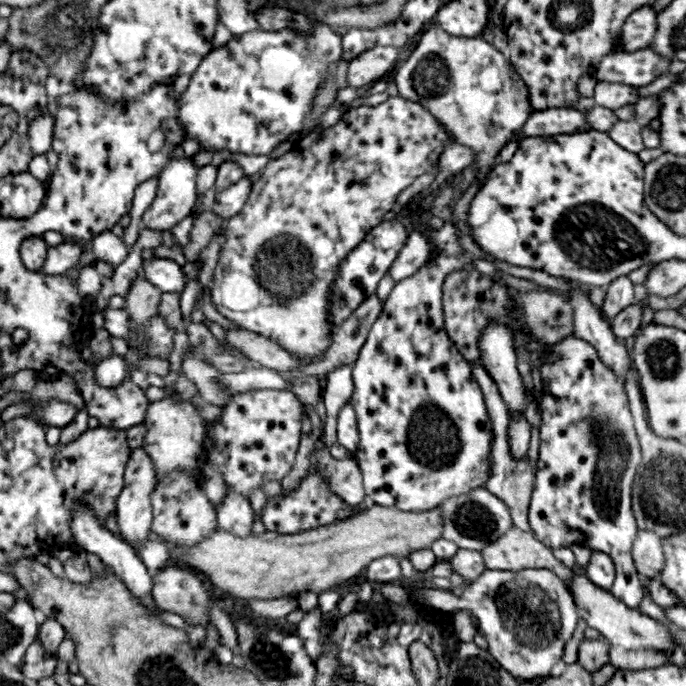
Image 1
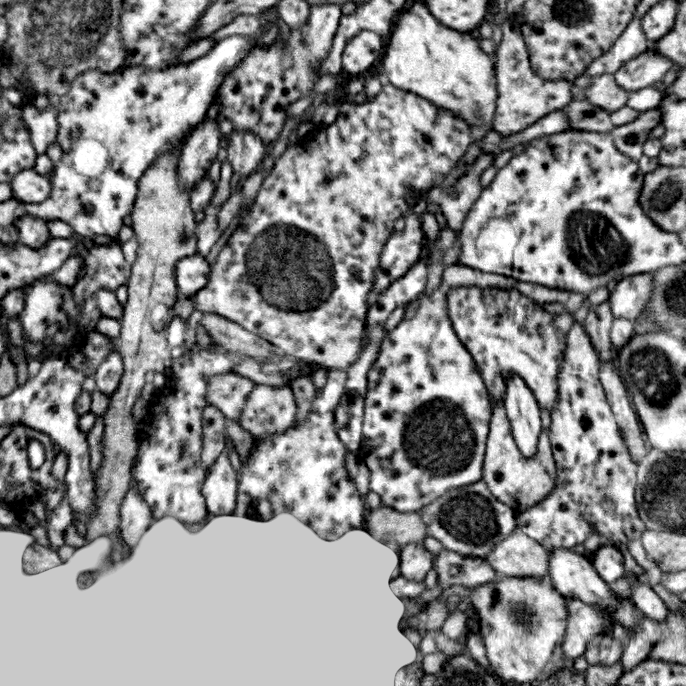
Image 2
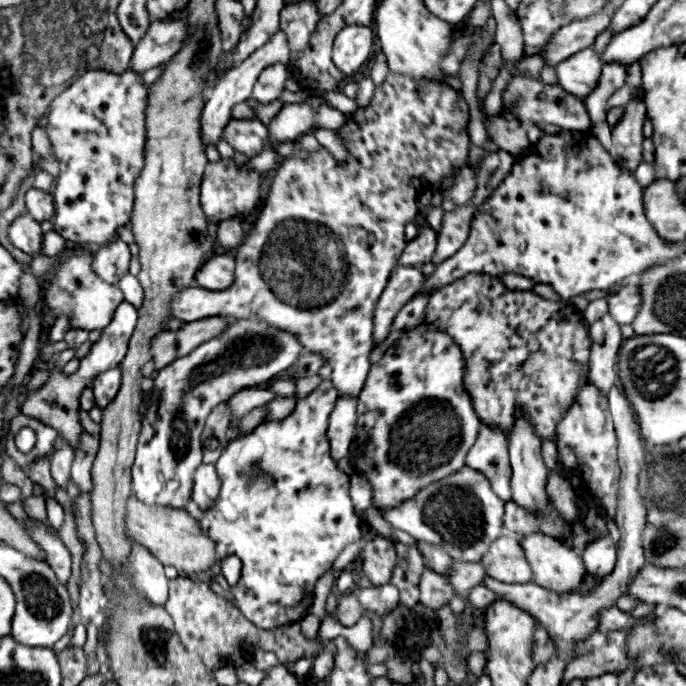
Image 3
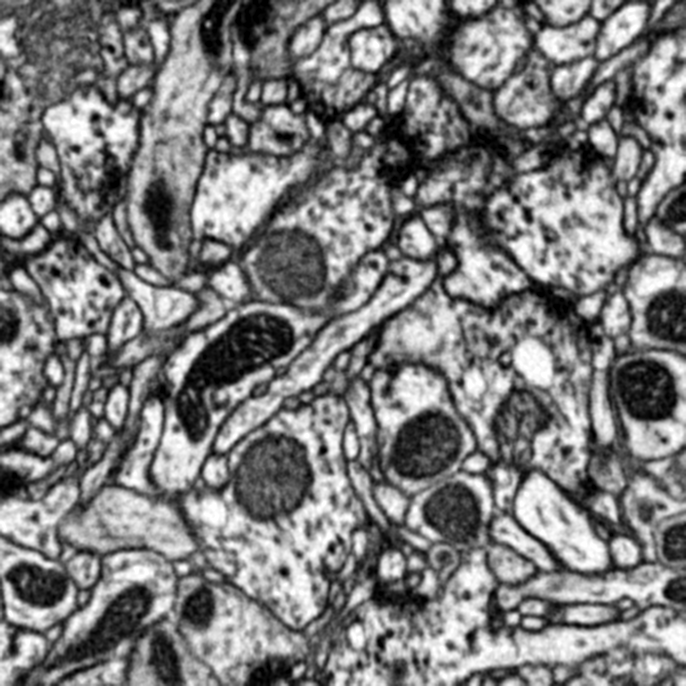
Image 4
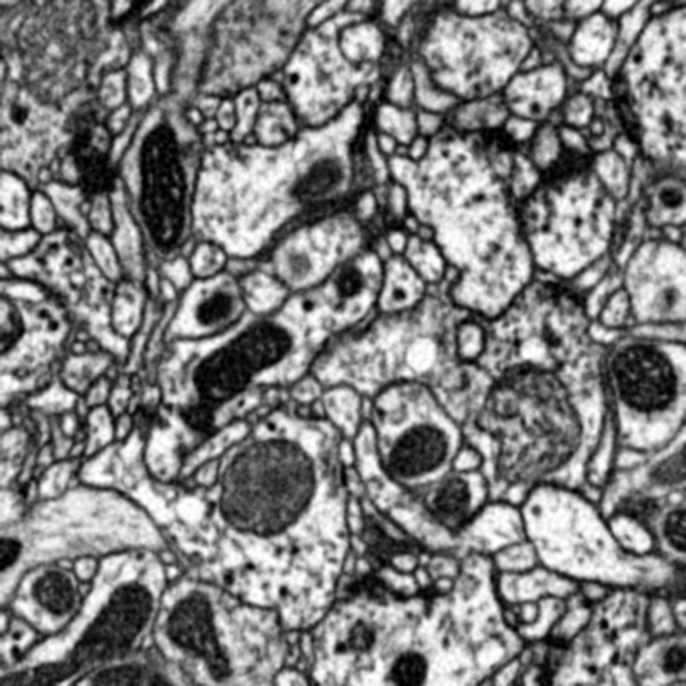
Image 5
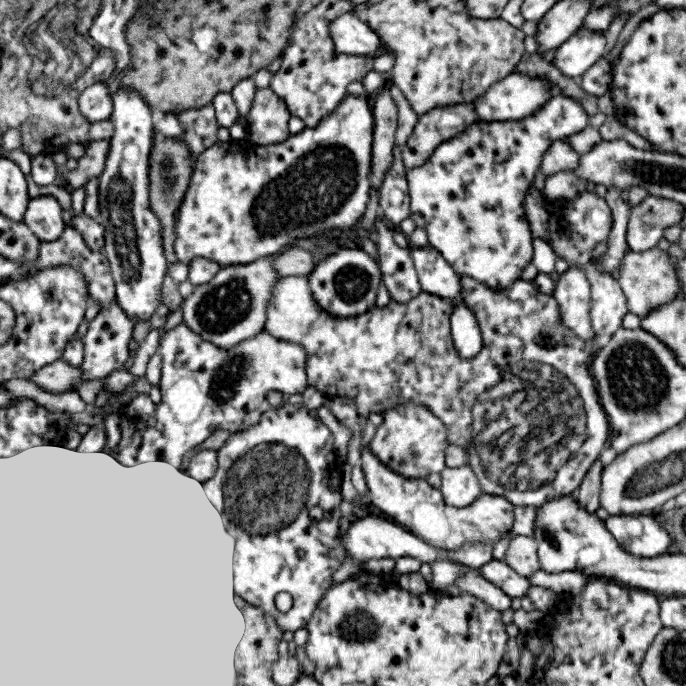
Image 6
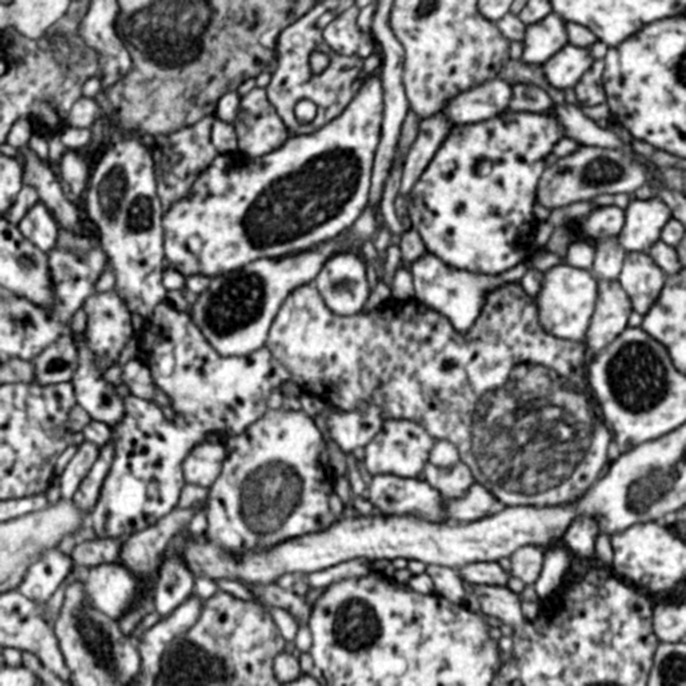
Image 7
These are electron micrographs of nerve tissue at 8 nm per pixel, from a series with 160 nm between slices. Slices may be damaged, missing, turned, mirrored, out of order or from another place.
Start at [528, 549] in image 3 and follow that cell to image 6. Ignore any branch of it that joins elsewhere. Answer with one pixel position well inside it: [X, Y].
[411, 503]

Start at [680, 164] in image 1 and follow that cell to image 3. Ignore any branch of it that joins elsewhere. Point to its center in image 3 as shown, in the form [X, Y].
[663, 210]

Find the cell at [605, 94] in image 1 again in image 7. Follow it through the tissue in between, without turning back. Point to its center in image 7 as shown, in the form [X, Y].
[483, 101]

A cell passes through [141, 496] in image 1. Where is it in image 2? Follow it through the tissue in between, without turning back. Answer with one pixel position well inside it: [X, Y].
[135, 518]

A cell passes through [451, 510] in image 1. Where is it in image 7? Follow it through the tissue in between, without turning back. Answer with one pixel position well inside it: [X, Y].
[454, 484]

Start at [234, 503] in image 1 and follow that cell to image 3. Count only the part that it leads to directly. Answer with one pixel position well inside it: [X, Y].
[205, 485]

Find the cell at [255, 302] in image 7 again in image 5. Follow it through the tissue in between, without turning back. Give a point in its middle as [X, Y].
[209, 305]

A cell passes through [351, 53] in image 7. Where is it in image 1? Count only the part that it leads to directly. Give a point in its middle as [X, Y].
[366, 69]

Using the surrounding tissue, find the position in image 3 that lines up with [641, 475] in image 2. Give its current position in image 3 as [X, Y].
[633, 463]

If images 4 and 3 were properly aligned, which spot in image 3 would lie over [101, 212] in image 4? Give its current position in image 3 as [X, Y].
[103, 217]

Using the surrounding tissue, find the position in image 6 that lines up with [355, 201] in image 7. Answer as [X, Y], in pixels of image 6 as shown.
[357, 201]

